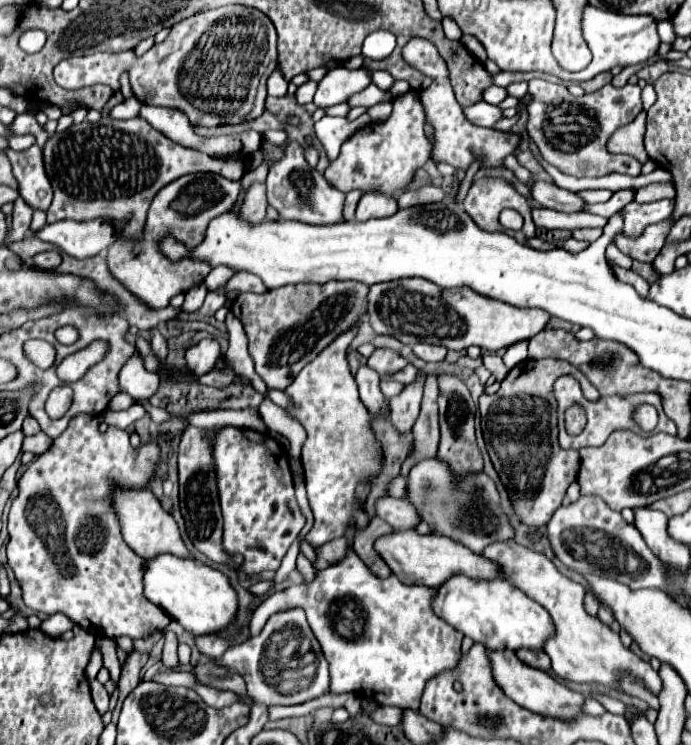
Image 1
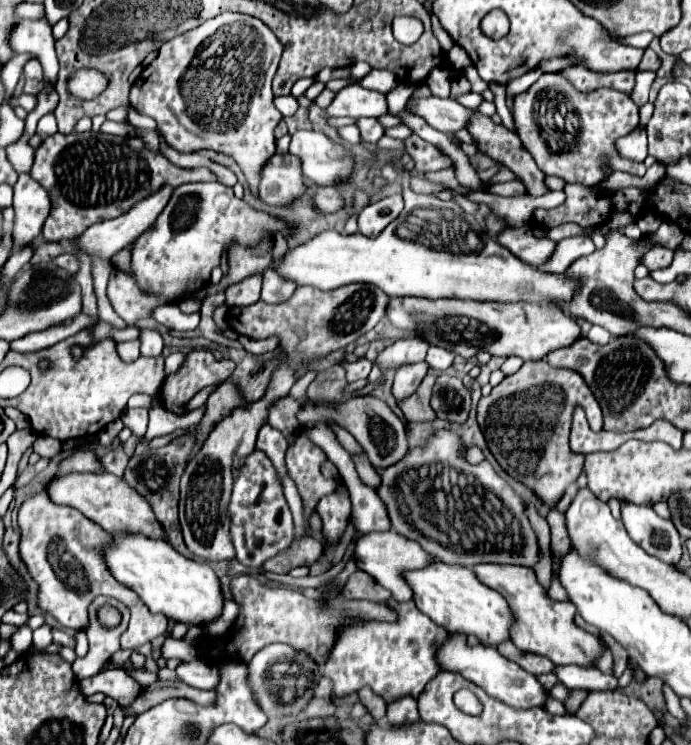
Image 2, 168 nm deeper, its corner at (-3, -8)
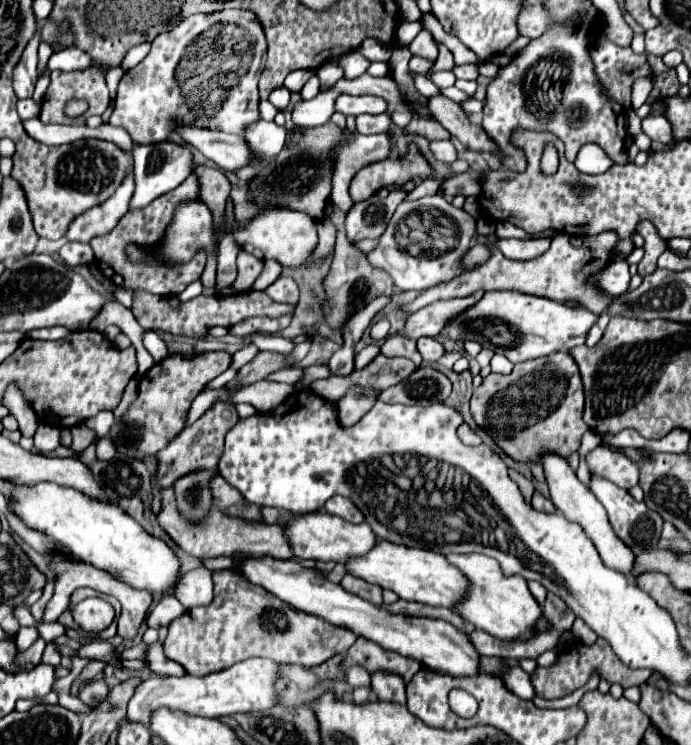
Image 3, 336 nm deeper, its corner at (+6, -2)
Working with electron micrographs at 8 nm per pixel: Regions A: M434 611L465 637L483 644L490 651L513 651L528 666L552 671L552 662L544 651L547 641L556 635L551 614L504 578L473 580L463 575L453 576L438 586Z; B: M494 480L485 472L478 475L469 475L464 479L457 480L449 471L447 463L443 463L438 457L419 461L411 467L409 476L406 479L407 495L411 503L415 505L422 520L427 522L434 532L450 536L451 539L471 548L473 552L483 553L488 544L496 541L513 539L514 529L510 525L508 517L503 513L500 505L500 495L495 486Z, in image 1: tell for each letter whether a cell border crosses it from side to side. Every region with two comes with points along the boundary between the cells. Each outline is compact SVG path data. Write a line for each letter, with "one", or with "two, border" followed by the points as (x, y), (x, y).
A: two, border (543, 651), (523, 647), (516, 652)
B: one

